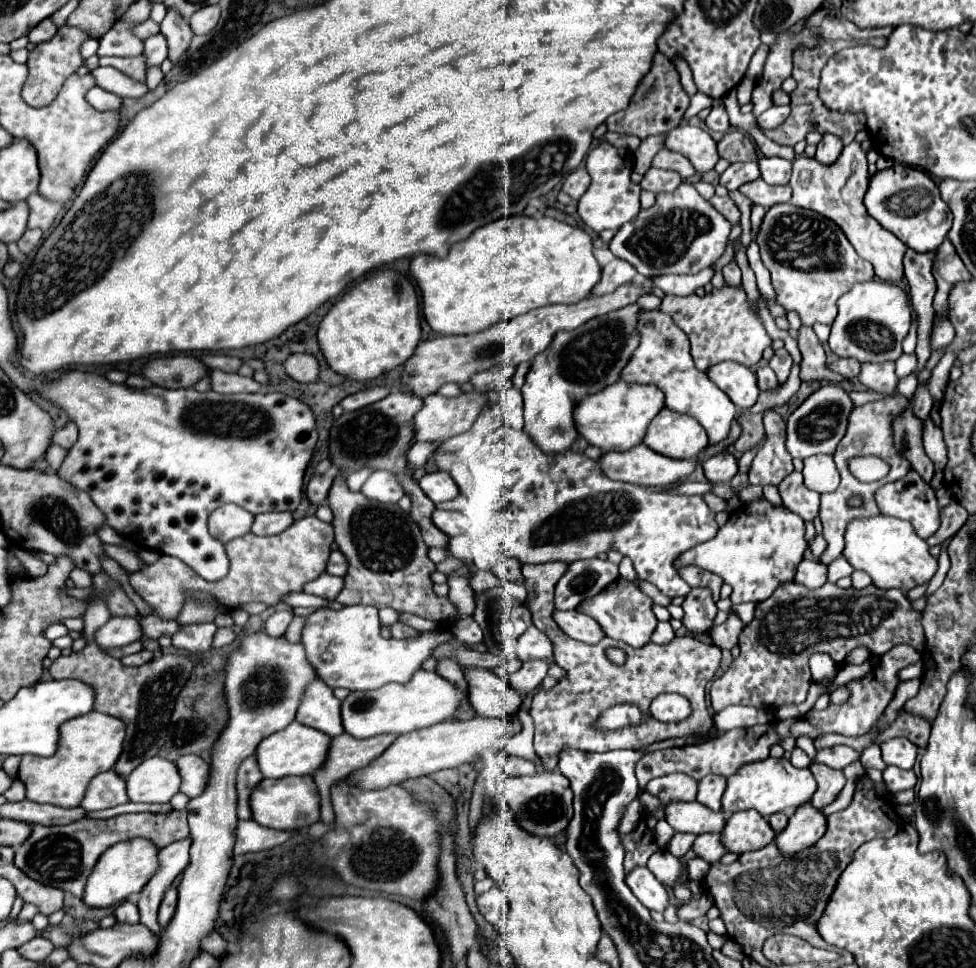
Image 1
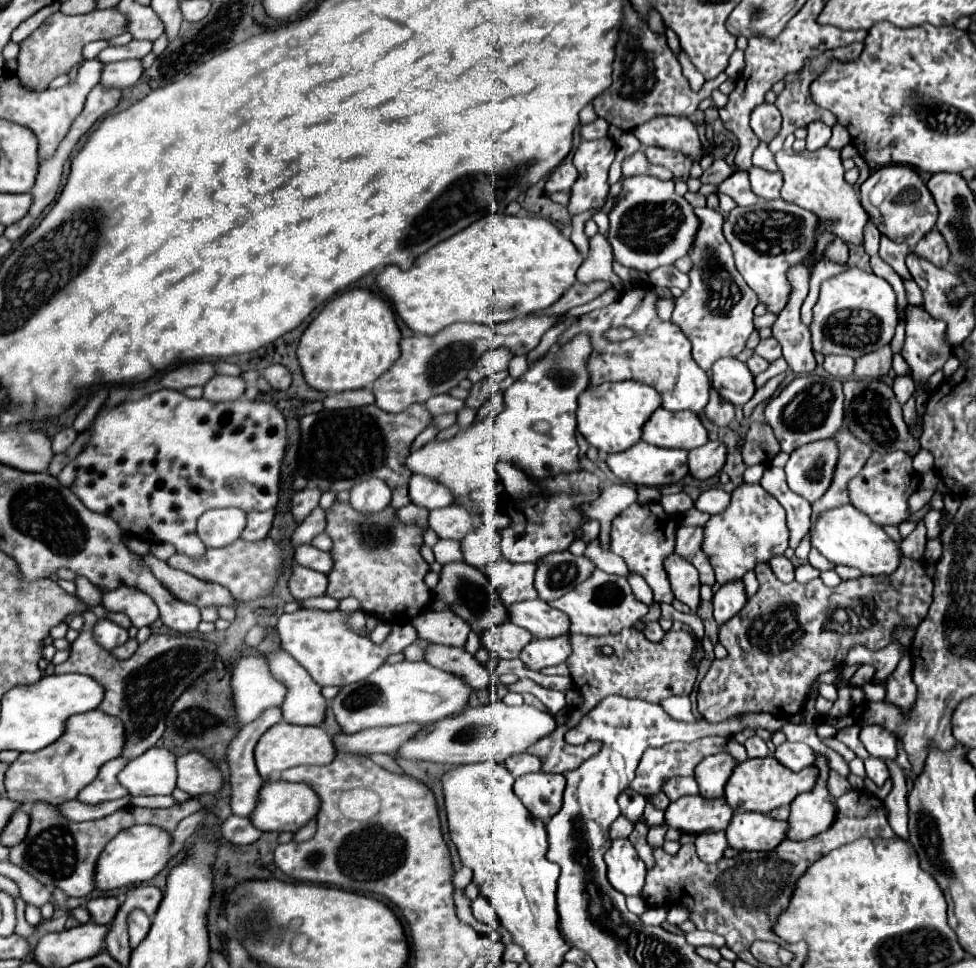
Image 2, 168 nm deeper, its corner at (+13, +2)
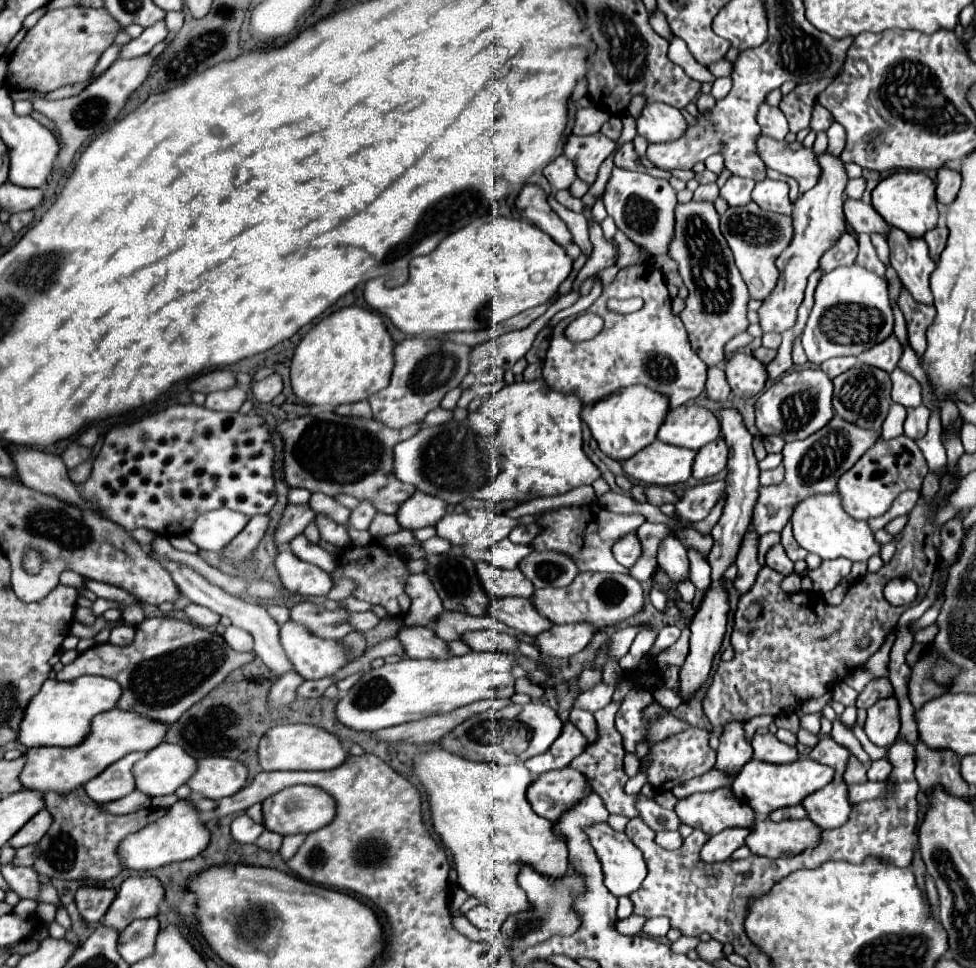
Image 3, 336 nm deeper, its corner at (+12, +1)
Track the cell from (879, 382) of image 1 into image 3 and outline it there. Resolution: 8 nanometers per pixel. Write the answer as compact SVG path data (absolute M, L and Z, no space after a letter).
M889 335L883 343L877 343L875 347L871 347L871 351L865 351L857 359L861 363L867 363L871 367L879 367L879 369L891 373L897 367L901 355L903 355L903 347L901 347L899 339L895 335Z

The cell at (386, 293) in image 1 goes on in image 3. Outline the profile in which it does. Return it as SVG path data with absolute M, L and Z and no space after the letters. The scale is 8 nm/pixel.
M345 307L321 319L297 345L295 355L291 359L291 389L301 403L335 409L337 405L343 405L343 403L365 401L375 391L381 391L383 387L387 387L391 371L393 371L393 363L395 363L393 341L381 317L373 311L365 311L359 307Z

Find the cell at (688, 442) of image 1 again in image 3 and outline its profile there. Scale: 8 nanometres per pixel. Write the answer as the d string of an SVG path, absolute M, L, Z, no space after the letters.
M683 405L669 411L659 429L659 439L687 449L701 449L721 435L719 419L701 405Z

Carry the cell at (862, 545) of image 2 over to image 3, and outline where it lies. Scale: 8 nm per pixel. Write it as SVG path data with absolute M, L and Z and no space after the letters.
M837 493L831 495L811 495L803 499L799 505L795 505L791 515L793 535L797 543L807 549L809 553L819 555L821 559L835 559L835 557L847 557L851 561L867 561L871 555L879 553L879 543L873 539L873 531L869 529L867 521L857 521L849 517L843 507Z

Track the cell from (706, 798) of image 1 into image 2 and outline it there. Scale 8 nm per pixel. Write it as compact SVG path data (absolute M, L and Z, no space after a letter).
M714 754L704 758L694 770L700 794L704 798L722 798L724 784L730 778L734 766L736 762L730 754Z

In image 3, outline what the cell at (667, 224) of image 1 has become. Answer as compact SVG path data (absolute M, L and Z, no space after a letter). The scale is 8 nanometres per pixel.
M613 167L603 193L603 203L607 213L615 219L617 229L621 229L631 241L641 245L651 257L667 253L667 243L673 235L673 213L677 205L675 191L667 179Z

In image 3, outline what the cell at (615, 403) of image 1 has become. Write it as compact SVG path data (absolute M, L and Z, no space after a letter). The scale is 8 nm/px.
M631 385L621 389L621 393L613 393L605 399L585 405L581 419L589 425L593 437L599 443L599 449L605 455L617 461L625 461L655 441L661 421L667 417L667 411L669 399L665 395L659 395L657 391L651 391L643 385Z

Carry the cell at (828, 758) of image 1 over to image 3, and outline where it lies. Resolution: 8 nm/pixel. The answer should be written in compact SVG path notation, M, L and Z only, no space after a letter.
M757 733L751 739L751 747L753 747L753 759L759 759L759 761L791 763L791 761L799 759L799 753L797 753L795 747L789 747L789 745L781 743L771 733L767 733L767 735L759 735Z

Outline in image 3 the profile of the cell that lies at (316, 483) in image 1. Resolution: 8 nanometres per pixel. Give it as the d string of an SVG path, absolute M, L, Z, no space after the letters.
M287 505L283 511L283 517L277 523L277 529L273 533L275 545L289 545L293 537L303 533L303 529L315 519L315 513L309 509L309 505Z

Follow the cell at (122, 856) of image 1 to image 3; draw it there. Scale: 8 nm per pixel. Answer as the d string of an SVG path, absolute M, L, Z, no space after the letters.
M179 799L161 819L157 819L155 823L123 839L119 845L119 855L127 869L149 871L149 869L157 869L175 861L197 857L209 845L209 839L211 839L211 833L199 819L199 813L193 807L191 799Z

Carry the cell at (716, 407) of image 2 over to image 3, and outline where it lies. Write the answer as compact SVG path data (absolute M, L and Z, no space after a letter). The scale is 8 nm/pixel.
M715 365L715 367L709 367L707 375L709 375L707 377L707 395L709 395L709 399L723 403L731 393L725 371L719 365Z

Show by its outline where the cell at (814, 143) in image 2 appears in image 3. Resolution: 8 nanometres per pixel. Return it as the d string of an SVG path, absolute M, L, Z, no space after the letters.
M815 103L815 107L813 107L813 119L811 119L811 129L813 129L815 133L827 131L831 123L833 123L831 113L829 113L821 103Z

